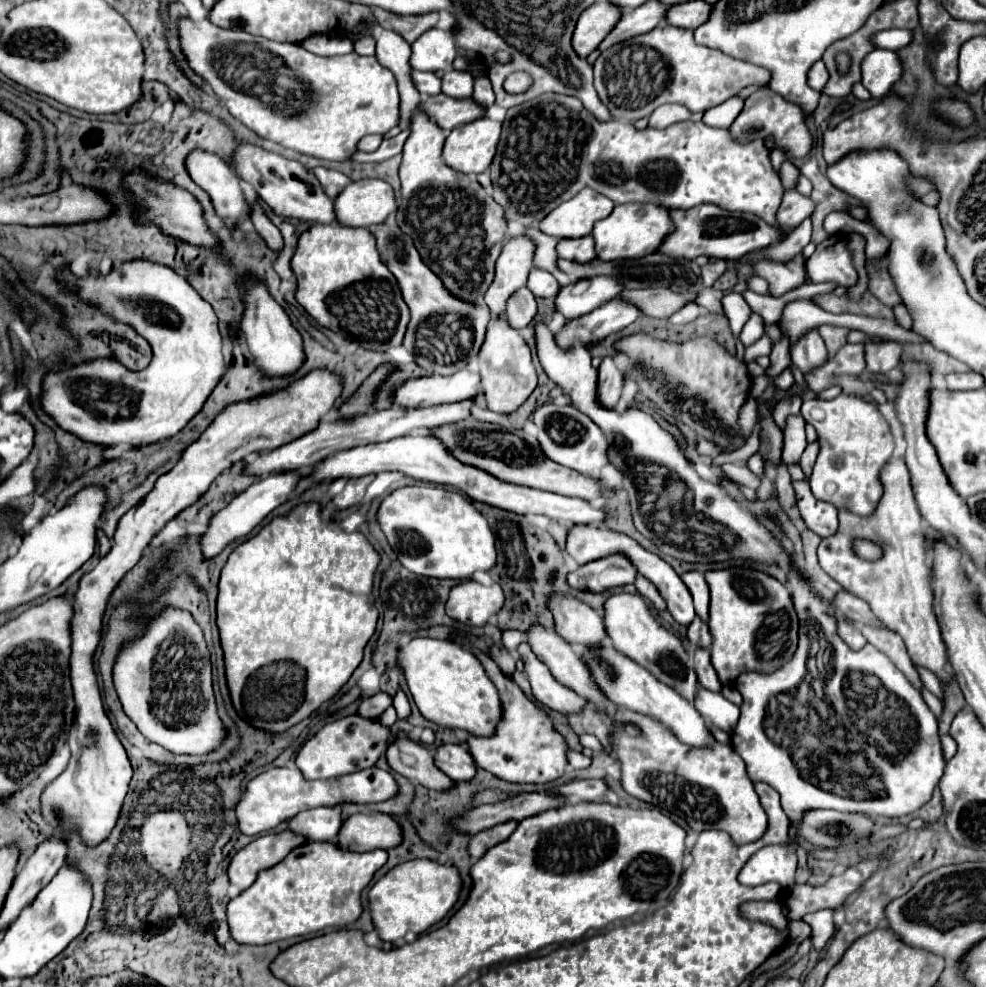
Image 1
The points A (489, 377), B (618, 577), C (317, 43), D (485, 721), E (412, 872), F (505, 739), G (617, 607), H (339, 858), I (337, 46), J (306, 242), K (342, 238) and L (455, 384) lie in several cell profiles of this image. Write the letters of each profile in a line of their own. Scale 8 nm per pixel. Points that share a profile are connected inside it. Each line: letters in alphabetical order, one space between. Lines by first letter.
A
B
C I
D
E
F
G
H
J K
L

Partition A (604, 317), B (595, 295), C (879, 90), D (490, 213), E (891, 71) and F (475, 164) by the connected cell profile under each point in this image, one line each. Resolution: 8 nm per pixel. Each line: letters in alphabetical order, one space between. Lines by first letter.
A
B
C E
D
F

